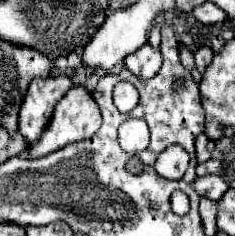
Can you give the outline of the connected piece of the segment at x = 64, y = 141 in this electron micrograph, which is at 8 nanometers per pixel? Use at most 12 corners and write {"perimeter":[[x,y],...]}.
{"perimeter":[[72,87],[30,159],[90,139],[102,123],[92,93]]}

